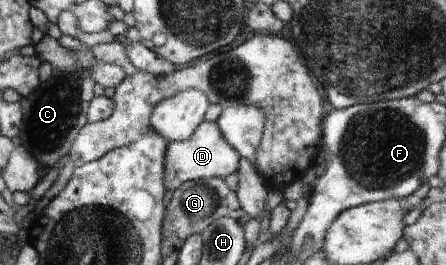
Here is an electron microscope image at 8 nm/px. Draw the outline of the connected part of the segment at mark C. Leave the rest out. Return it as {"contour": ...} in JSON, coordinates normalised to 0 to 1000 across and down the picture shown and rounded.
{"contour":[[[103,125],[76,174],[81,211],[92,234],[112,238],[117,268],[105,306],[92,309],[67,358],[45,374],[49,468],[43,517],[67,592],[110,638],[157,574],[170,509],[195,464],[197,411],[217,321],[206,298],[202,253],[215,238],[215,223],[206,185],[152,185]]]}

